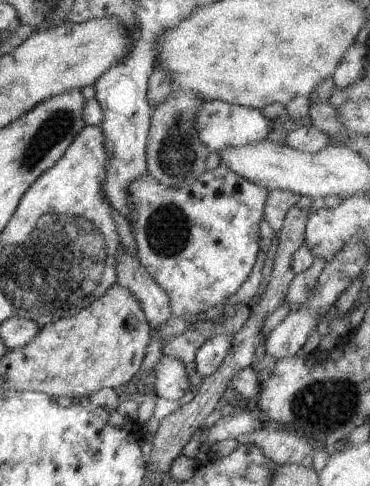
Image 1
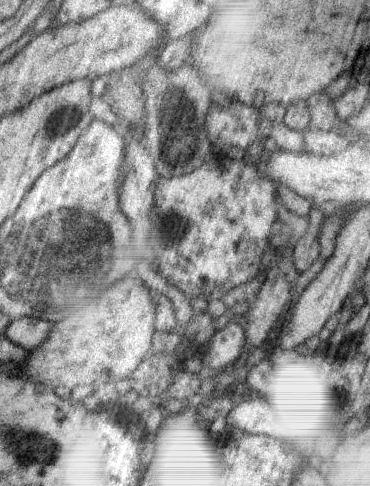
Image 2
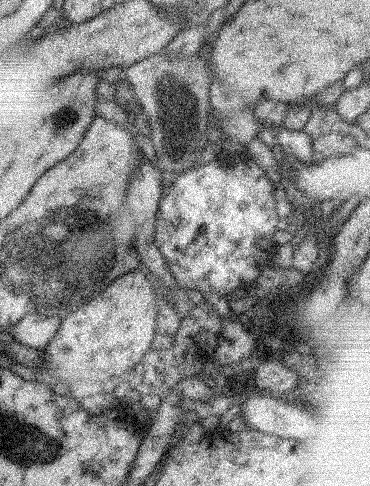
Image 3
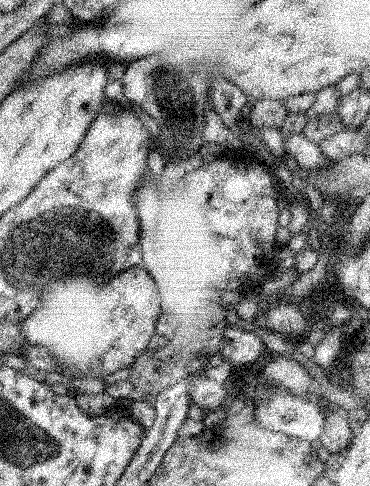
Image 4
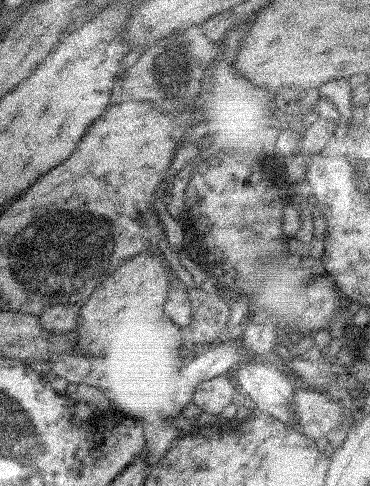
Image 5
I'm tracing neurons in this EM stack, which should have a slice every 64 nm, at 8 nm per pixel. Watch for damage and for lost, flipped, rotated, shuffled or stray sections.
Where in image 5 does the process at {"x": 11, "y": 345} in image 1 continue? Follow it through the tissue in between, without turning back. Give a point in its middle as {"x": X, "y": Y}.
{"x": 64, "y": 319}

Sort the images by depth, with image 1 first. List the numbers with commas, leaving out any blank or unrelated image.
1, 2, 3, 4, 5

